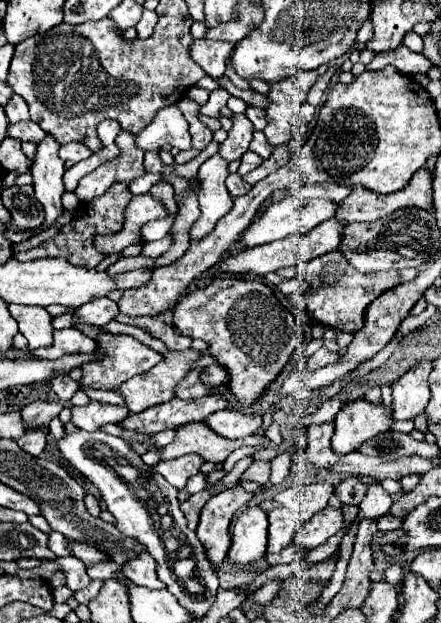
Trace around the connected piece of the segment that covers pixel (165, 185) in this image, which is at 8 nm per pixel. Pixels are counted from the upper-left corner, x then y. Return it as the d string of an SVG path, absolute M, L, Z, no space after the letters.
M159 180L151 190L149 194L157 196L157 200L165 206L167 214L175 214L177 212L177 202L173 202L173 190L171 190L171 184L167 180Z

